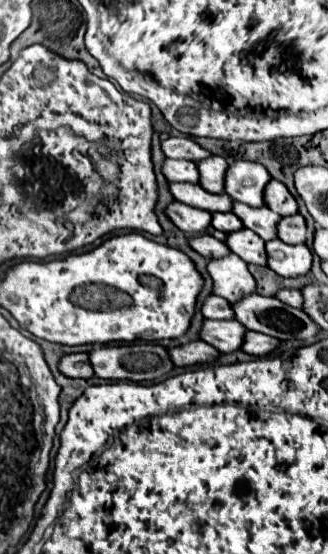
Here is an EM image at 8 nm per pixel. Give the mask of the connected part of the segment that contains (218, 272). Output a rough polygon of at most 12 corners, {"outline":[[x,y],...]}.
{"outline":[[235,254],[209,260],[213,294],[229,300],[257,292]]}

